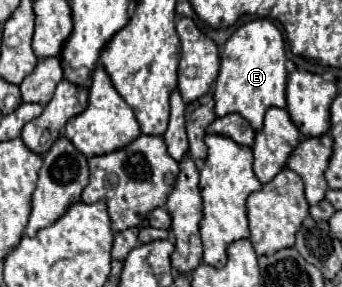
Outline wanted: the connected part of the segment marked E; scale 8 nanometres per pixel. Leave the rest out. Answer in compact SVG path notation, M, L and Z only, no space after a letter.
M266 18L246 22L240 26L228 42L222 46L220 74L214 84L216 116L226 116L236 112L244 116L254 132L264 126L264 114L268 108L286 108L286 54L284 38L280 30Z

